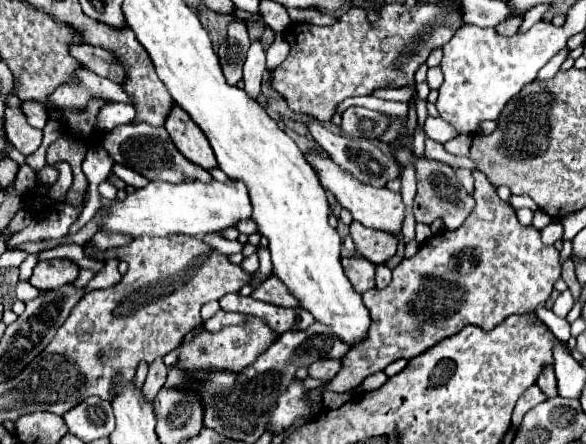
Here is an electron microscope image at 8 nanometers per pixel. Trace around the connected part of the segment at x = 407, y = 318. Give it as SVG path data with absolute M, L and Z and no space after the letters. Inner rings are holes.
M475 169L473 177L475 177L475 191L473 191L475 207L465 219L465 223L459 229L453 231L445 229L441 233L435 233L429 241L425 241L419 247L417 255L403 259L393 269L393 279L387 289L369 289L367 293L363 293L363 303L371 311L369 341L365 341L365 345L359 345L359 349L351 349L347 355L343 355L339 373L327 385L307 391L307 401L313 409L323 409L325 391L335 391L335 393L351 391L367 375L383 371L389 363L397 359L413 359L425 353L441 339L461 331L465 325L479 325L485 331L489 331L509 315L535 311L539 305L543 305L549 299L555 281L561 277L559 251L553 245L545 245L541 241L541 233L533 225L525 227L517 221L511 203L503 201L497 195L497 189L489 185L491 181L487 179L485 173Z

